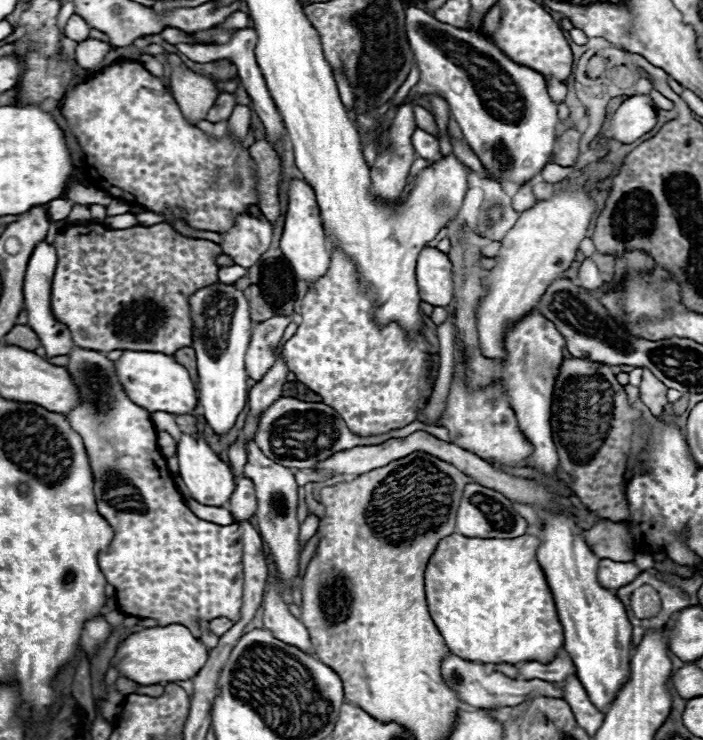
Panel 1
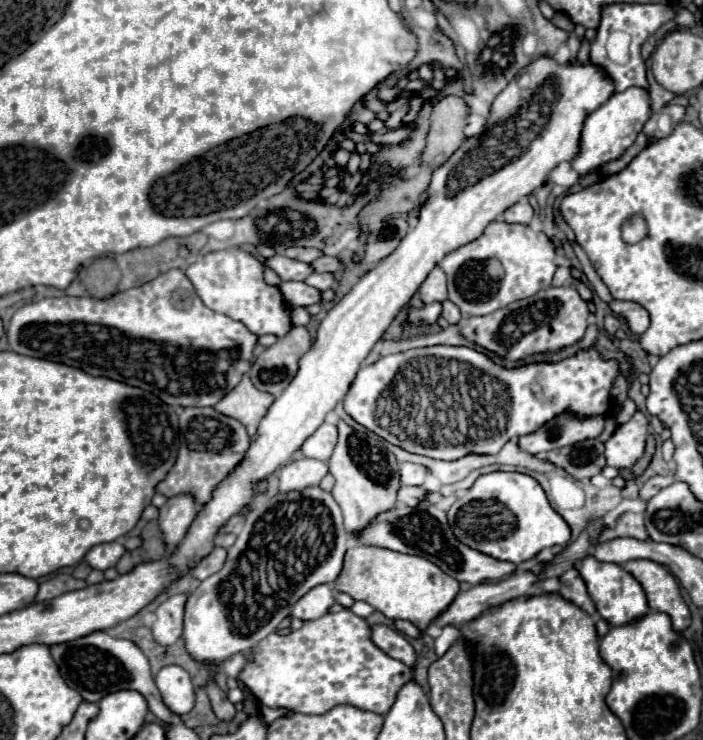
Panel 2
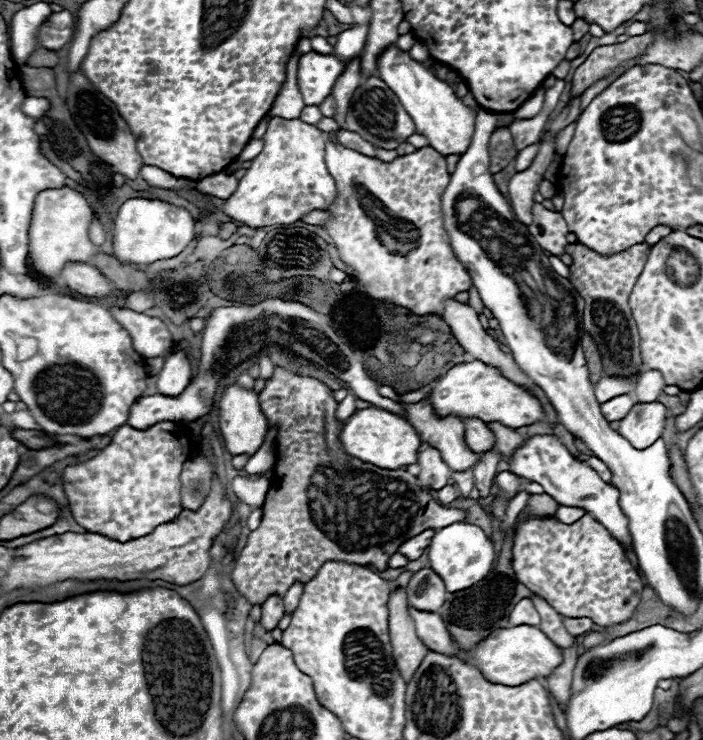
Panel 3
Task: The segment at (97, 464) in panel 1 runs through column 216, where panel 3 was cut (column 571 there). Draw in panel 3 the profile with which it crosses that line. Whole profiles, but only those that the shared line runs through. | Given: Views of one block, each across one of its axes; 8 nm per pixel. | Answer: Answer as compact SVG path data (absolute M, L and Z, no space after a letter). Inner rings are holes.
M590 514L574 524L560 524L554 516L522 522L514 536L512 566L516 578L542 596L558 614L590 618L600 626L628 620L644 588L638 570L626 558L620 542Z

